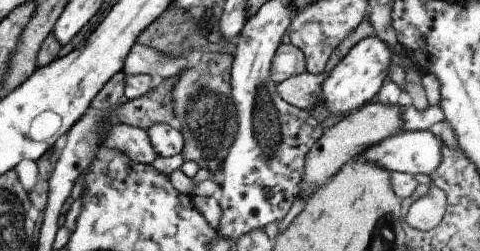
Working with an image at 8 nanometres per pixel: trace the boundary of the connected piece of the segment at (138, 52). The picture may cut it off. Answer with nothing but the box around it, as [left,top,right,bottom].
[122,43,186,81]

